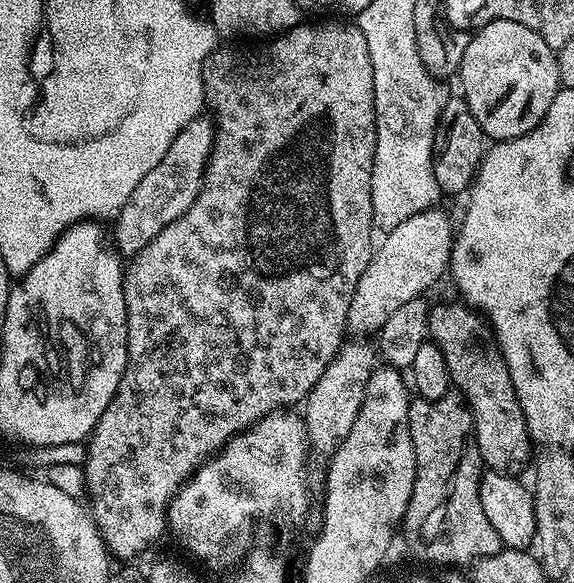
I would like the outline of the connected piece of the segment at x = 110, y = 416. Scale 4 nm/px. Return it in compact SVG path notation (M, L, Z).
M331 18L328 24L311 24L304 22L298 24L295 28L290 28L288 32L282 33L278 38L268 39L266 42L259 42L256 48L223 48L216 47L215 51L209 54L209 58L203 67L203 94L206 107L211 108L210 115L213 117L215 130L215 144L211 147L211 157L207 160L207 171L203 173L203 189L197 194L193 206L181 214L149 246L145 246L136 256L130 257L126 261L123 269L123 289L125 290L125 310L127 311L127 365L121 374L121 382L117 386L117 394L109 406L105 406L105 414L97 422L97 426L91 432L86 441L87 458L85 469L87 468L87 492L91 495L91 504L89 500L89 511L95 517L95 524L99 527L99 532L103 535L103 542L107 546L107 551L112 557L120 561L131 562L139 556L162 532L168 531L167 526L167 508L171 505L171 500L179 492L180 486L196 472L204 460L212 457L215 453L228 444L231 437L244 432L245 429L265 418L271 412L278 412L280 409L287 410L292 406L298 405L306 400L307 396L313 390L313 386L325 374L329 362L345 343L343 332L348 329L347 315L349 314L349 302L353 302L353 290L357 290L357 282L361 282L361 274L365 274L365 266L369 266L371 254L373 251L373 240L371 244L371 228L373 229L373 202L371 201L371 171L373 170L373 158L375 157L375 143L377 134L375 133L375 99L373 98L373 66L369 62L369 42L365 42L365 34L361 34L358 23L342 24L342 19Z

